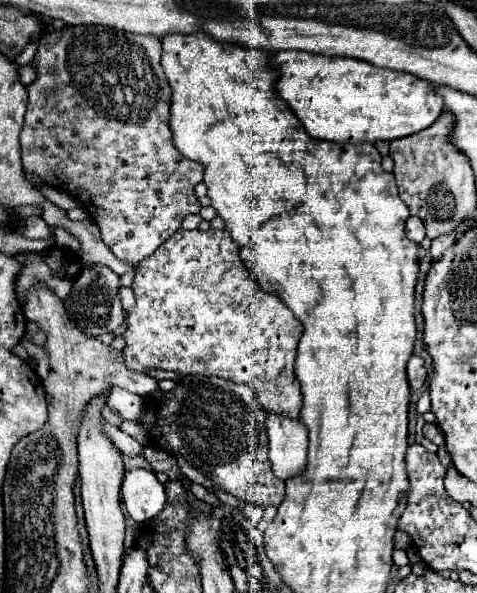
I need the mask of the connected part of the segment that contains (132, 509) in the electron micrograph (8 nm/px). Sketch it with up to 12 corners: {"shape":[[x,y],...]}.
{"shape":[[153,471],[125,473],[121,501],[137,523],[165,509]]}

